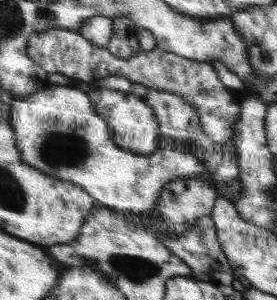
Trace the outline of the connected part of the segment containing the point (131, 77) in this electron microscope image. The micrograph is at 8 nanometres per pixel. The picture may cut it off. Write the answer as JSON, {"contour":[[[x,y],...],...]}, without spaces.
{"contour":[[[52,28],[35,33],[28,38],[26,46],[28,57],[50,74],[61,74],[74,82],[94,84],[109,77],[124,77],[132,83],[145,85],[147,88],[164,89],[184,97],[196,107],[200,125],[204,133],[216,143],[230,143],[234,135],[234,125],[241,118],[241,104],[231,90],[219,81],[210,62],[194,61],[177,56],[162,49],[140,50],[132,57],[112,55],[106,47],[94,45],[77,30]]]}

